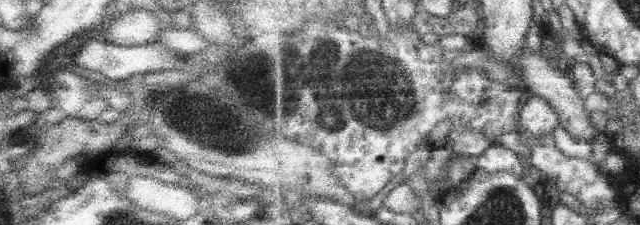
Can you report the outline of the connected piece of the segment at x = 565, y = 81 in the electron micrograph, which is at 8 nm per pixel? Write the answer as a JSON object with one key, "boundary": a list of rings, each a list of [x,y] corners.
{"boundary":[[[526,49],[523,55],[519,56],[519,60],[516,60],[516,63],[522,76],[520,84],[526,90],[549,100],[559,113],[561,125],[565,125],[565,128],[573,137],[591,141],[591,144],[595,144],[595,141],[599,139],[602,133],[598,132],[593,126],[590,112],[586,108],[586,99],[581,96],[579,89],[574,86],[575,81],[572,77],[559,70],[556,64],[547,60],[541,52],[532,52]]]}

